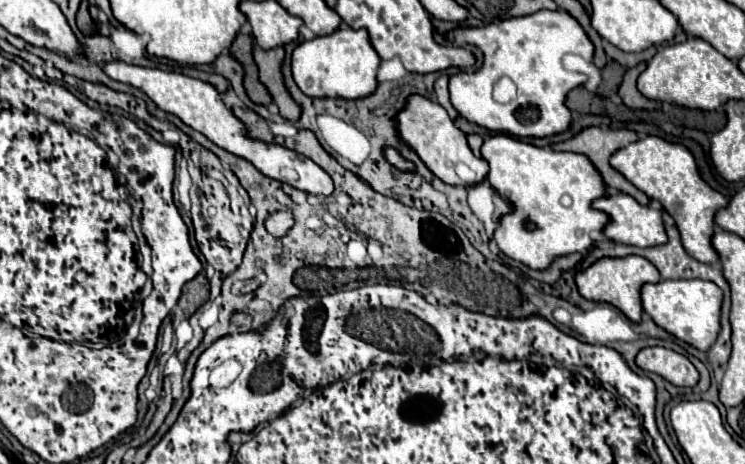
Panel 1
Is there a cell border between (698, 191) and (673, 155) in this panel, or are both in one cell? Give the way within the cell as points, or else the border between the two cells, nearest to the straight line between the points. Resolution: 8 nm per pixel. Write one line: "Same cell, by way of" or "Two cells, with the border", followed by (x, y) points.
Same cell, by way of (688, 173)

